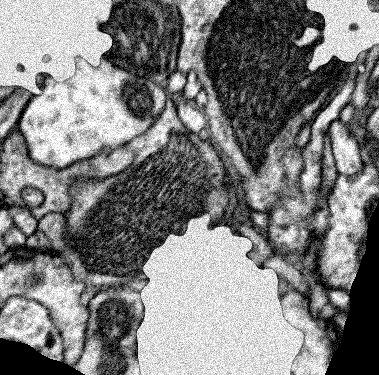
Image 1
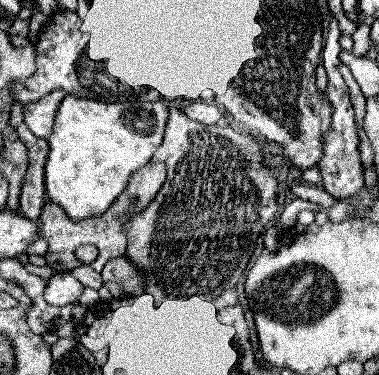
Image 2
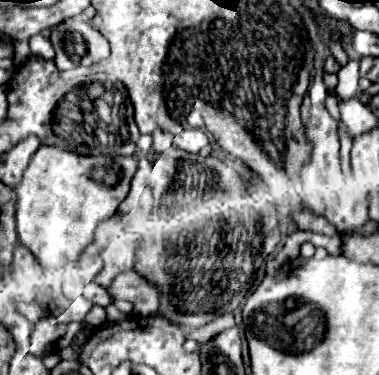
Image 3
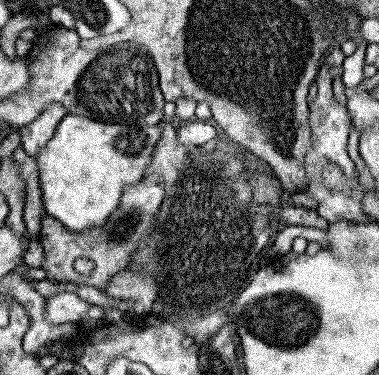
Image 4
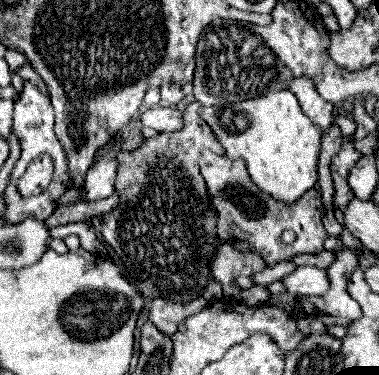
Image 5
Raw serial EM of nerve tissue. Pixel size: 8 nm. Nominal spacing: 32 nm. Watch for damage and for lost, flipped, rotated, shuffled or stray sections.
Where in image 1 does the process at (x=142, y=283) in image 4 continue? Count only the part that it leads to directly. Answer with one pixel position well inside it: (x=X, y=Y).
(x=53, y=225)

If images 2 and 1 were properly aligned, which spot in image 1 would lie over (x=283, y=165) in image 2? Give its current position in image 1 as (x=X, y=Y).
(x=234, y=197)

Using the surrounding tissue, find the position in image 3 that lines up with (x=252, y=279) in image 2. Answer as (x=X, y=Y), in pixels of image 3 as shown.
(x=251, y=305)

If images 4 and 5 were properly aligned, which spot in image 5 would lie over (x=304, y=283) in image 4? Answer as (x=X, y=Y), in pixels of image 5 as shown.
(x=69, y=279)

